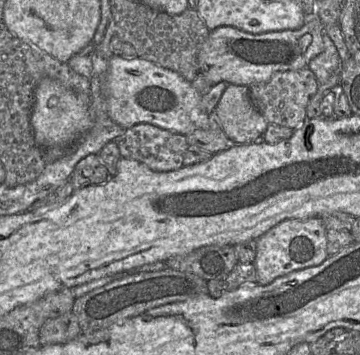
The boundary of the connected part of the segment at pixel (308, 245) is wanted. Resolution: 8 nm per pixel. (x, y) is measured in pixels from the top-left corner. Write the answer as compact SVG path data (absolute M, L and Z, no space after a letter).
M320 217L286 219L269 229L257 239L254 260L257 283L268 285L278 277L323 263L329 256L326 233L327 229Z

